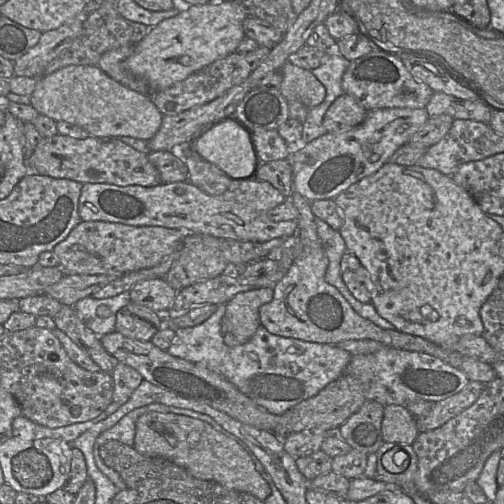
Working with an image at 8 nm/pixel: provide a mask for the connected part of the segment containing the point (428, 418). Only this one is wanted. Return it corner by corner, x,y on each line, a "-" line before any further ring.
469,381
457,394
446,399
434,402
428,415
416,418
417,427
421,432
434,430
450,419
456,417
472,406
485,388
485,384
478,381

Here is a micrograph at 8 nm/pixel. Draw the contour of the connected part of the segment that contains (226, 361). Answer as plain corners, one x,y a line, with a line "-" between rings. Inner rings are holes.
226,304
217,305
216,311
199,325
175,329
173,342
167,352
172,356
202,364
217,371
239,391
249,397
257,405
274,415
283,415
300,402
318,394
331,382
340,378
349,364
352,355
334,344
321,344
273,335
260,324
253,337
244,344
227,346
221,329
221,320
226,312

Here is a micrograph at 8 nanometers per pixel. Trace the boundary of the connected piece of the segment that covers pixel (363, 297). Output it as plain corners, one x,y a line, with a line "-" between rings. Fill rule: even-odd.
349,252
343,254
340,272
342,280
355,299
361,303
371,302
369,273
355,255

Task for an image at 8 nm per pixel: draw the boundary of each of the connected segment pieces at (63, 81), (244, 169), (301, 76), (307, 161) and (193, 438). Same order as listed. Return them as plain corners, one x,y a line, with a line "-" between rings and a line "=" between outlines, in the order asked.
70,65
39,78
30,99
39,114
77,125
99,138
130,136
148,141
155,136
163,119
149,95
125,87
97,65
=
226,118
206,130
196,141
195,152
220,168
231,179
249,179
259,166
250,132
234,118
=
287,61
280,72
283,80
279,91
288,102
298,101
311,109
325,99
325,87
310,70
297,67
=
383,108
368,111
364,121
345,132
326,133
290,156
293,172
293,191
302,195
309,202
334,199
352,184
377,172
393,153
408,144
411,137
426,123
429,115
426,108
=
148,412
136,421
133,446
147,457
160,457
183,467
192,476
243,491
264,501
270,494
268,483
256,471
243,443
228,438
208,423
171,412

